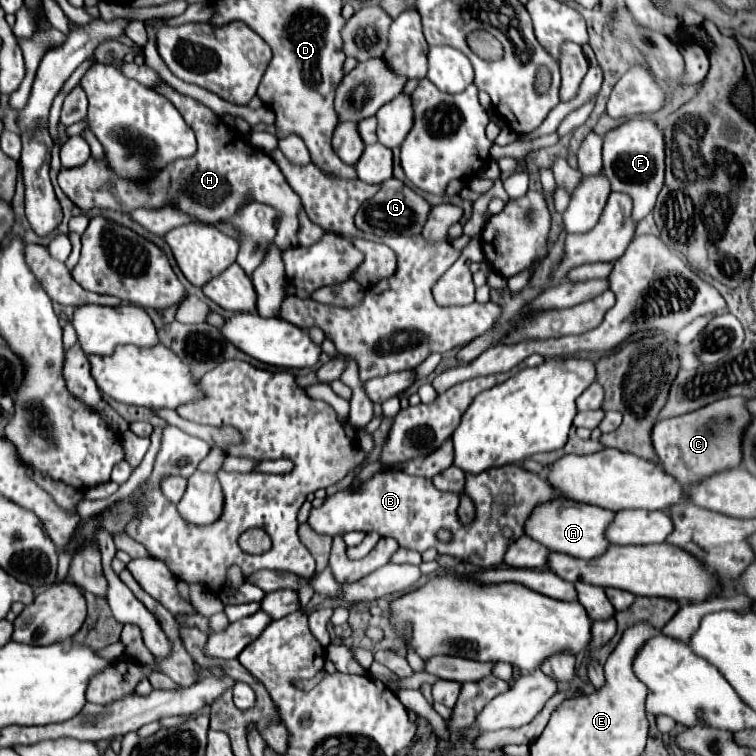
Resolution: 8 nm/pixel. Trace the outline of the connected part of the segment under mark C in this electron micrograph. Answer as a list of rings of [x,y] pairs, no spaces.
[[[724,398],[700,410],[660,420],[652,430],[652,444],[660,458],[662,468],[670,476],[678,478],[682,486],[690,486],[710,474],[740,466],[742,432],[750,422],[750,414],[744,404],[746,398]]]

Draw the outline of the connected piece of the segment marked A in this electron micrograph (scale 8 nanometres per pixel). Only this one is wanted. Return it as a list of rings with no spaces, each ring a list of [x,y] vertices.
[[[558,498],[558,502],[546,502],[538,506],[534,514],[530,514],[530,522],[526,522],[526,536],[534,538],[536,542],[542,542],[552,552],[562,552],[562,554],[570,554],[582,560],[590,560],[604,554],[608,546],[604,532],[608,524],[612,522],[612,518],[614,518],[614,512],[604,510],[600,506],[590,506],[590,504],[568,500],[568,498]]]

